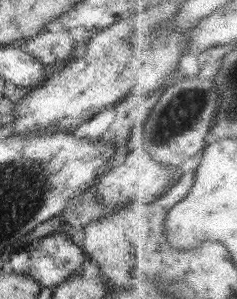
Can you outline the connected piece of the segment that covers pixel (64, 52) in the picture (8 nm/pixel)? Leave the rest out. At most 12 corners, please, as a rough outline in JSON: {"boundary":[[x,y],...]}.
{"boundary":[[43,32],[22,49],[45,65],[69,62],[70,32]]}

